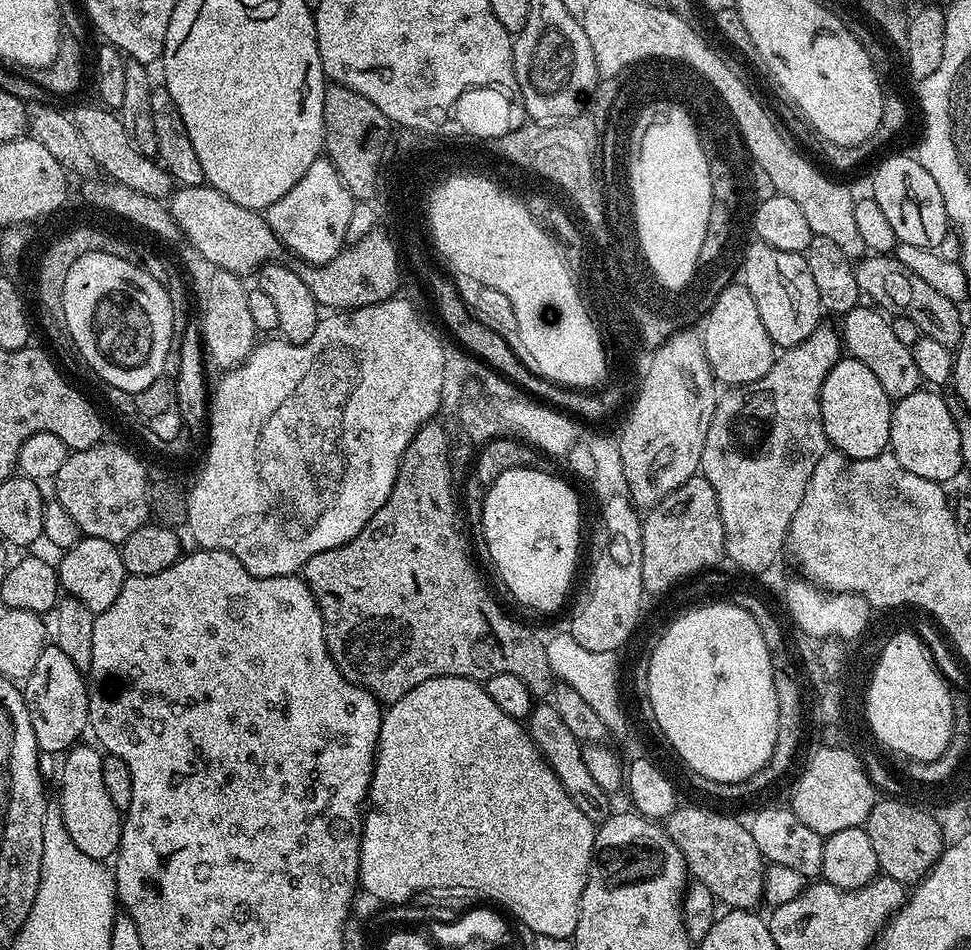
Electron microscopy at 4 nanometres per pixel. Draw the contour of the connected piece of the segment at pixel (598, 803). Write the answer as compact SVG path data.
M552 702L537 703L532 713L528 715L526 727L529 738L534 741L536 749L544 755L544 760L554 770L558 782L562 782L562 788L566 790L566 794L570 794L574 806L578 806L578 810L582 810L582 814L586 814L586 818L590 818L590 822L597 826L612 815L613 797L606 790L602 790L598 782L594 782L594 777L591 776L590 769L584 761L582 743L578 738L574 738L572 731L569 731L569 727L565 725L565 720L561 719L554 704Z

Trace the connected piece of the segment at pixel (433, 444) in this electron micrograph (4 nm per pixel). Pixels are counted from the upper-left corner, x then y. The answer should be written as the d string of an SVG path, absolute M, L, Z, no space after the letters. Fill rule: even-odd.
M436 423L423 424L418 430L418 434L414 434L400 463L396 485L390 498L384 503L382 510L378 510L378 514L374 514L374 518L370 518L368 525L350 542L346 542L334 550L322 550L322 554L314 554L314 558L310 558L310 562L304 564L302 578L308 583L308 589L312 591L320 607L328 653L332 655L332 660L338 666L341 676L345 676L351 684L362 686L385 705L398 702L398 698L402 698L402 694L410 694L410 690L414 690L414 686L439 676L461 676L483 682L489 680L494 674L514 674L518 678L522 678L522 682L526 682L533 697L547 697L553 691L554 677L551 668L548 667L548 655L542 640L539 640L526 625L511 620L492 601L491 594L484 589L484 584L480 581L480 576L476 573L471 558L468 557L468 544L460 537L460 528L456 525L456 496L452 493L452 464L448 461L448 432L442 425Z

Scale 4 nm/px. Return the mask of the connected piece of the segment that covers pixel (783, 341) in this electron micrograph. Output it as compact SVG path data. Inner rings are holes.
M761 240L749 243L745 250L742 282L758 305L762 326L766 326L766 334L770 334L777 349L798 346L803 340L810 338L816 328L821 327L822 309L818 298L818 285L810 275L805 253L777 250Z

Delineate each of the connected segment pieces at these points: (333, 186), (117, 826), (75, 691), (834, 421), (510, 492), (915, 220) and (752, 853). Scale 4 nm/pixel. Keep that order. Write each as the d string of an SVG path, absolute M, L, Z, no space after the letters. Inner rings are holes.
M321 158L314 161L310 170L278 202L266 209L266 219L281 245L301 256L305 265L325 264L346 246L346 226L350 226L353 203L353 194L342 182L336 167L327 158Z
M80 742L63 757L58 768L60 776L60 801L58 807L66 834L74 846L86 854L86 858L111 861L120 850L120 835L124 829L122 812L110 802L110 793L102 783L102 762L104 756L99 747ZM92 747L92 748L91 748ZM65 759L65 760L64 760Z
M45 646L38 654L38 663L23 681L24 701L30 710L30 722L34 726L34 738L41 753L64 754L81 739L88 726L89 685L86 676L78 666L74 666L69 655L57 646Z
M842 358L826 374L820 387L822 426L829 445L835 451L854 459L874 458L889 451L890 418L893 401L862 362Z
M517 470L507 472L499 476L493 484L487 485L484 496L484 505L480 508L480 528L484 531L484 544L488 547L488 556L492 559L492 564L496 567L496 572L500 575L502 583L508 587L508 592L524 608L533 608L536 612L556 612L564 604L564 599L568 596L568 591L572 588L572 575L576 572L576 559L580 556L580 500L576 497L576 492L568 488L564 480L552 480L548 472L541 470ZM508 560L516 564L516 568L508 568Z
M915 155L892 156L882 161L872 176L870 195L876 199L878 206L882 206L882 214L886 214L901 244L937 249L950 232L946 202L942 202L942 190L938 190L934 178L926 174Z
M678 806L664 821L665 832L683 851L689 875L699 884L705 885L717 901L729 909L738 908L744 911L757 909L763 903L764 874L766 861L755 845L751 829L736 819L700 806Z

